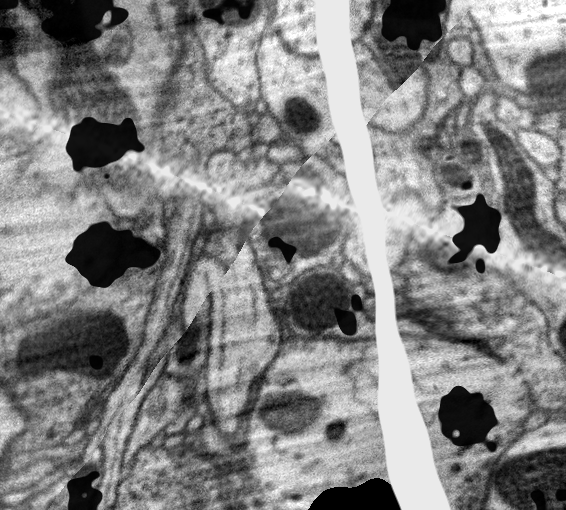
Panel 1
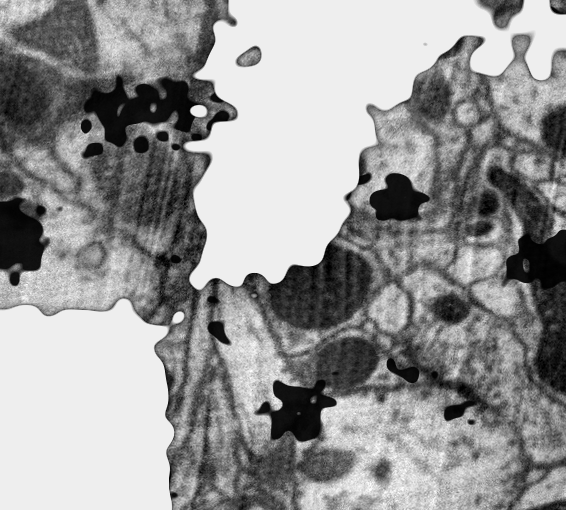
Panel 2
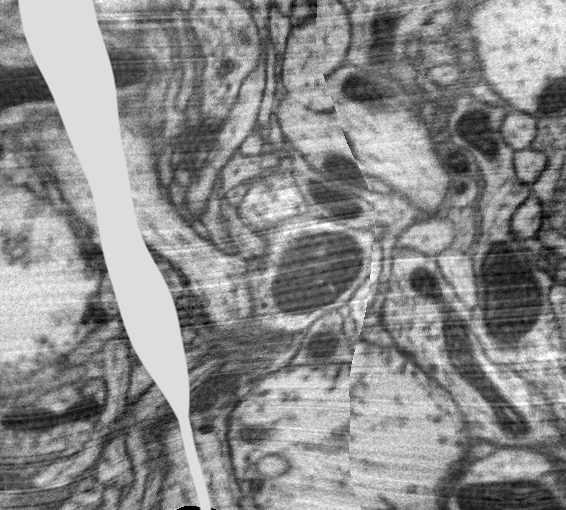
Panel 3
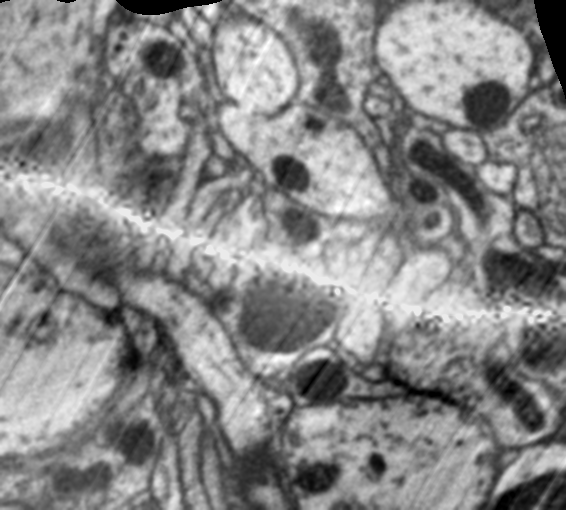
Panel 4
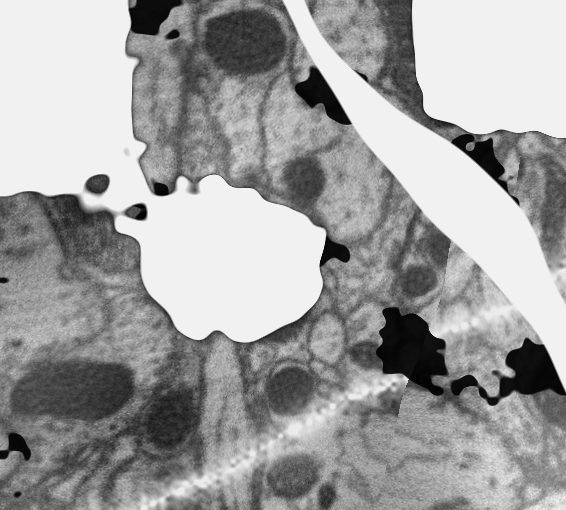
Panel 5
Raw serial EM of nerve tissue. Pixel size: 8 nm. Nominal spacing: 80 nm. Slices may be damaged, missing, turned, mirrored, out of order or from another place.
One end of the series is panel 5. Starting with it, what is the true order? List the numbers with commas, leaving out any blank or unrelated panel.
5, 1, 2, 4, 3

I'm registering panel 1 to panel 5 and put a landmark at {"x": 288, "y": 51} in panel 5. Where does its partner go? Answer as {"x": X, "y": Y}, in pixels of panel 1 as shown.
{"x": 270, "y": 7}

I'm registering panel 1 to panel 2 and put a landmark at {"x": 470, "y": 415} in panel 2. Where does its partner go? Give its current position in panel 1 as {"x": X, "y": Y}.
{"x": 478, "y": 367}

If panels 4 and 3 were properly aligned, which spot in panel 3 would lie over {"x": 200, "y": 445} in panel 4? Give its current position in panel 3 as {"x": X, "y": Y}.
{"x": 148, "y": 401}

